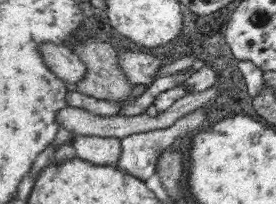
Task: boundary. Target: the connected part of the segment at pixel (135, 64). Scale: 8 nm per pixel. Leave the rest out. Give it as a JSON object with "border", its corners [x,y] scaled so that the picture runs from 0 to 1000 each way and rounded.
{"border":[[[435,250],[435,328],[453,348],[460,382],[500,422],[507,412],[543,422],[562,392],[565,338],[605,299],[580,299],[558,270],[514,260],[514,250]]]}

